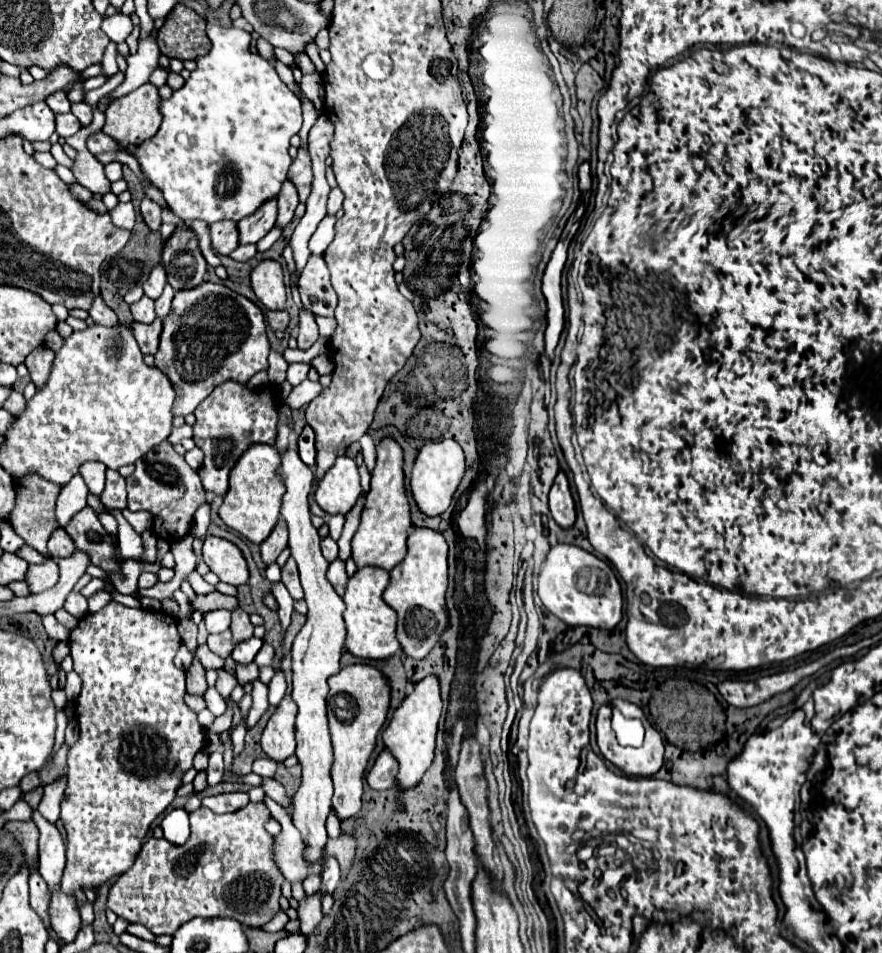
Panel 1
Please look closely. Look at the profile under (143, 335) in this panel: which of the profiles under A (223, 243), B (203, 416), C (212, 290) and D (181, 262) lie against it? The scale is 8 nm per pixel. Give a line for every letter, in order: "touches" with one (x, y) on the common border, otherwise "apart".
A: apart
B: apart
C: touches (159, 337)
D: apart

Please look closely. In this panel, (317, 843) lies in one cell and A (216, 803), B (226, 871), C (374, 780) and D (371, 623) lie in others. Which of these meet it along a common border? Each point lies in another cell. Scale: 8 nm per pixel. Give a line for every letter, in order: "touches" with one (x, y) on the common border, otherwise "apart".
A: apart
B: apart
C: apart
D: touches (344, 621)

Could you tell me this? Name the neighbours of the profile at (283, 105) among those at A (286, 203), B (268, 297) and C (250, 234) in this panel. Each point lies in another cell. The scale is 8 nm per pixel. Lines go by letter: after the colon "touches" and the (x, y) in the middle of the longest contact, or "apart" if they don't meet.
A: touches (280, 189)
B: apart
C: touches (256, 210)

